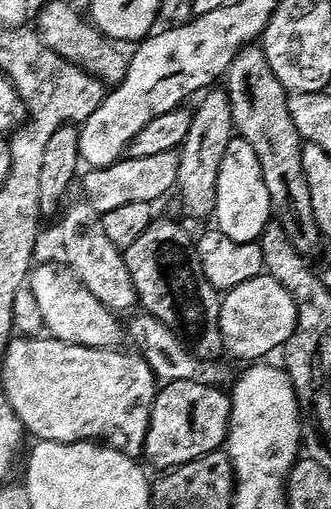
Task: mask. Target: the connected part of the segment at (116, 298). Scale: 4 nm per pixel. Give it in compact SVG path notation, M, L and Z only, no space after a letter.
M77 200L70 207L65 207L62 218L62 250L66 253L65 265L71 274L81 282L82 286L100 300L100 304L109 310L123 312L136 306L138 293L134 291L132 276L128 272L126 255L119 250L112 240L108 240L104 232L102 216L96 208L92 208L85 201Z

